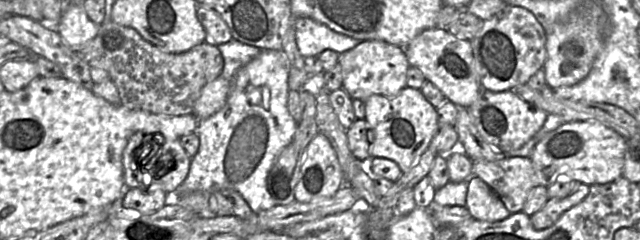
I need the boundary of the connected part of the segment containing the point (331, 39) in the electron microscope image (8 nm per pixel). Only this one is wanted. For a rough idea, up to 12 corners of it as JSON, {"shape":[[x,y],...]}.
{"shape":[[308,17],[293,20],[302,56],[342,53],[359,40]]}

